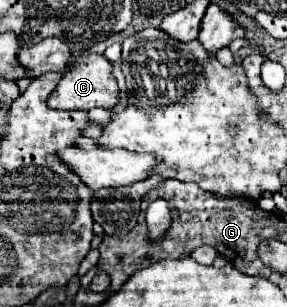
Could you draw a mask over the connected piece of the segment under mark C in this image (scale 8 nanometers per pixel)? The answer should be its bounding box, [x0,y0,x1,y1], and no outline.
[48,53,120,111]

